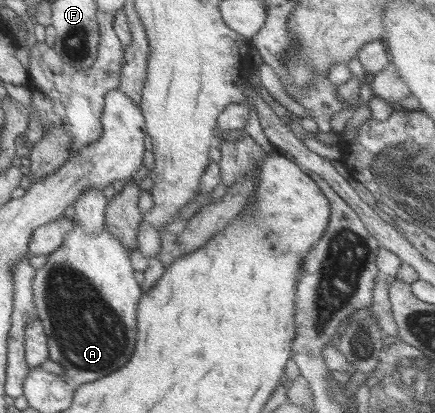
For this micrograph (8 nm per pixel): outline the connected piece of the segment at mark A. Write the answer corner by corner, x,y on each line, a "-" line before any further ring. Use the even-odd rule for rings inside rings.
74,218
69,233
48,260
38,268
32,280
34,311
42,322
48,343
48,359
64,368
62,379
75,387
96,381
116,371
130,359
136,345
136,306
143,294
142,286
134,278
134,268
124,244
106,229
93,235
86,234

